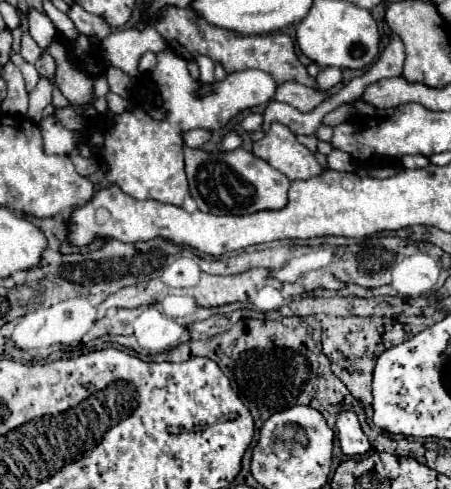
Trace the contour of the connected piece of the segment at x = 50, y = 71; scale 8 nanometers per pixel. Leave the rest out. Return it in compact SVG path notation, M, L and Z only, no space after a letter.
M44 51L40 55L40 59L36 61L36 69L38 69L40 75L44 75L48 79L54 79L54 73L56 73L56 61L54 61L54 57L48 51Z

